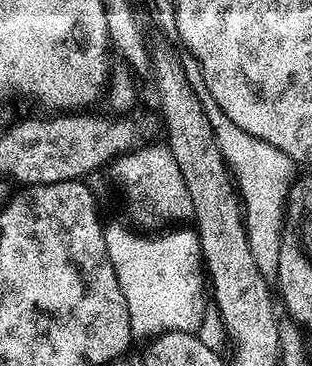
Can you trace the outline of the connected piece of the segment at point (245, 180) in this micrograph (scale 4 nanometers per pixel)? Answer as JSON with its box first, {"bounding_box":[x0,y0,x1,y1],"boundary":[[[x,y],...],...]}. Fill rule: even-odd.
{"bounding_box":[176,48,295,278],"boundary":[[[182,48],[176,54],[176,59],[182,67],[182,73],[187,79],[189,88],[195,93],[195,99],[199,99],[199,103],[203,105],[203,111],[207,114],[207,123],[211,123],[215,143],[219,143],[219,151],[229,167],[230,174],[235,178],[235,188],[243,206],[247,243],[251,243],[251,256],[255,259],[255,267],[259,267],[259,271],[265,274],[266,278],[276,278],[279,267],[281,228],[285,218],[285,199],[295,180],[295,172],[293,173],[295,163],[290,157],[283,155],[283,151],[279,151],[279,147],[271,147],[271,143],[263,143],[263,139],[259,139],[255,135],[247,135],[247,131],[243,131],[243,127],[238,127],[232,119],[227,119],[223,107],[219,107],[219,103],[215,103],[215,98],[212,97],[211,91],[207,88],[207,82],[203,79],[203,67],[199,67],[199,63],[195,59],[195,55],[191,55],[191,51]]]}

